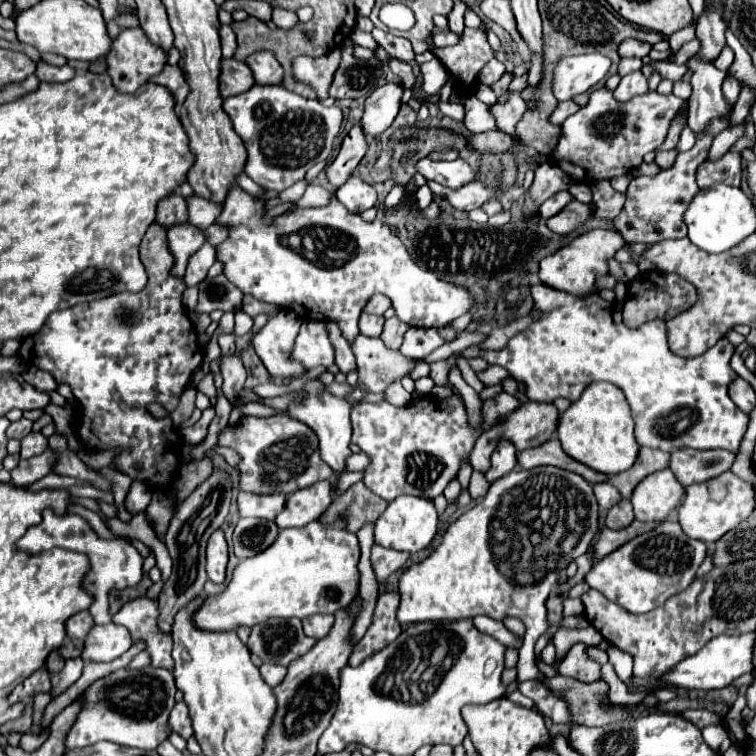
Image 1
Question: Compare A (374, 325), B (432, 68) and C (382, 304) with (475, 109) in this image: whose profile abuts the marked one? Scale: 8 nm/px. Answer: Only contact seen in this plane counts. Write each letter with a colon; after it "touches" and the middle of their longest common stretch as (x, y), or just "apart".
A: apart
B: apart
C: apart

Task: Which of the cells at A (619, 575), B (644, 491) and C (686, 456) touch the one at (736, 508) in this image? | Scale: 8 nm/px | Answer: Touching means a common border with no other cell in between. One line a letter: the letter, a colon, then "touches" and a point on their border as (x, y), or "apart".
A: touches (689, 536)
B: touches (682, 499)
C: touches (709, 478)

